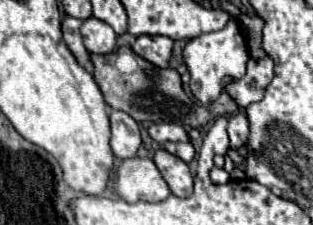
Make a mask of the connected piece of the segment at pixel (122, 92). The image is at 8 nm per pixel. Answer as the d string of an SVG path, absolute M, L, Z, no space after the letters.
M119 50L111 52L111 54L91 56L91 60L95 64L93 76L105 96L105 102L115 110L127 112L137 122L175 122L175 124L181 124L187 128L203 128L209 124L211 118L217 118L221 114L233 114L237 110L235 102L225 92L213 104L209 104L209 110L207 110L207 106L201 108L197 102L193 102L185 94L183 82L181 82L181 76L177 70L153 66L151 62L147 62L141 56L135 56L139 68L133 74L121 74L115 66L117 56L119 56Z

